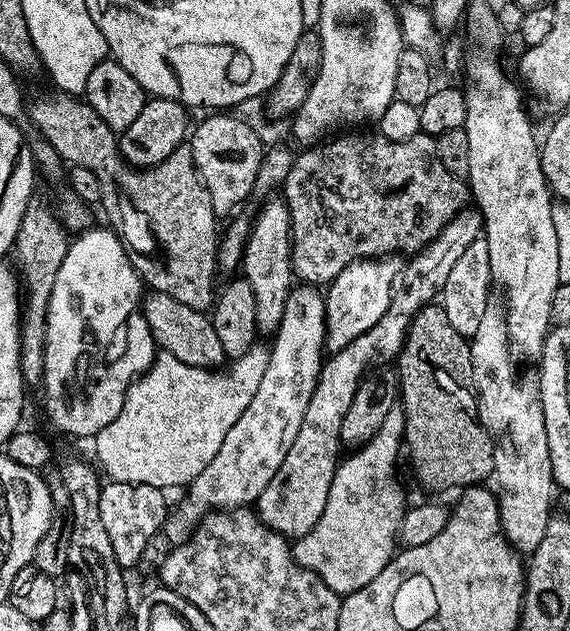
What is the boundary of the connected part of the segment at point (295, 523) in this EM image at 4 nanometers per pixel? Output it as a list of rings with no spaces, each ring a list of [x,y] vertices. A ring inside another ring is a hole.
[[[467,207],[457,213],[440,231],[440,235],[436,235],[434,241],[427,243],[420,252],[413,254],[405,262],[400,274],[400,287],[395,288],[394,298],[390,300],[388,311],[384,311],[380,323],[360,335],[360,339],[348,343],[348,347],[333,354],[323,364],[316,391],[312,399],[308,399],[308,411],[304,411],[304,419],[301,420],[295,442],[289,448],[284,463],[256,502],[258,518],[269,529],[281,533],[287,539],[297,539],[308,535],[308,531],[316,527],[320,514],[324,512],[324,503],[328,503],[328,487],[332,487],[334,472],[338,469],[338,449],[342,445],[340,423],[344,423],[344,415],[348,415],[348,407],[352,407],[352,395],[356,395],[362,378],[371,371],[397,362],[412,319],[441,294],[444,282],[452,272],[452,266],[460,260],[460,255],[464,255],[464,250],[479,240],[483,233],[484,222],[477,208]]]

